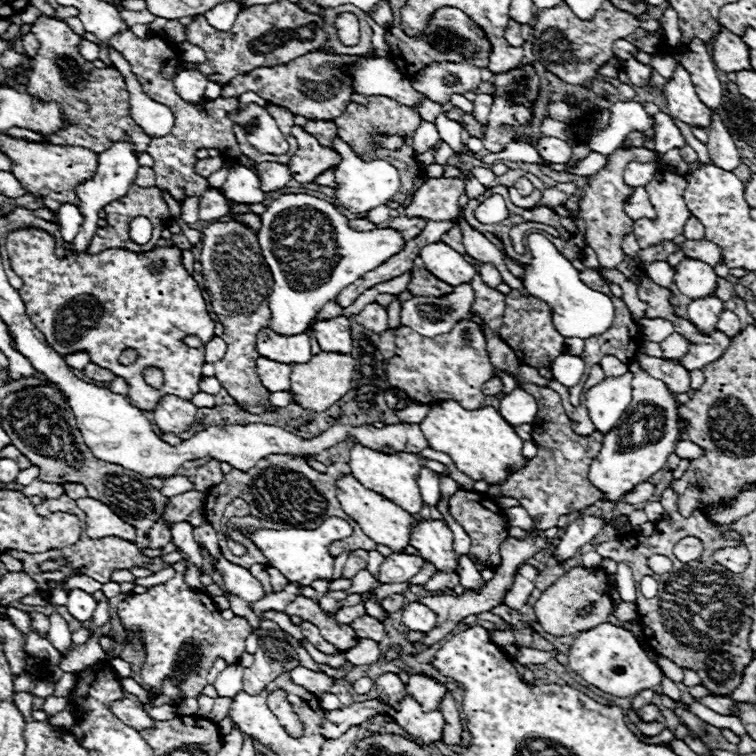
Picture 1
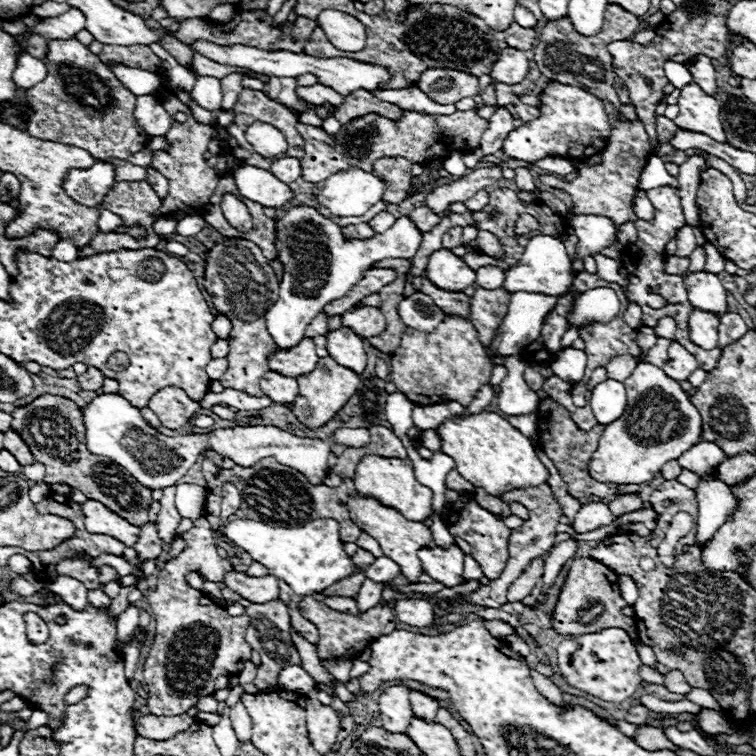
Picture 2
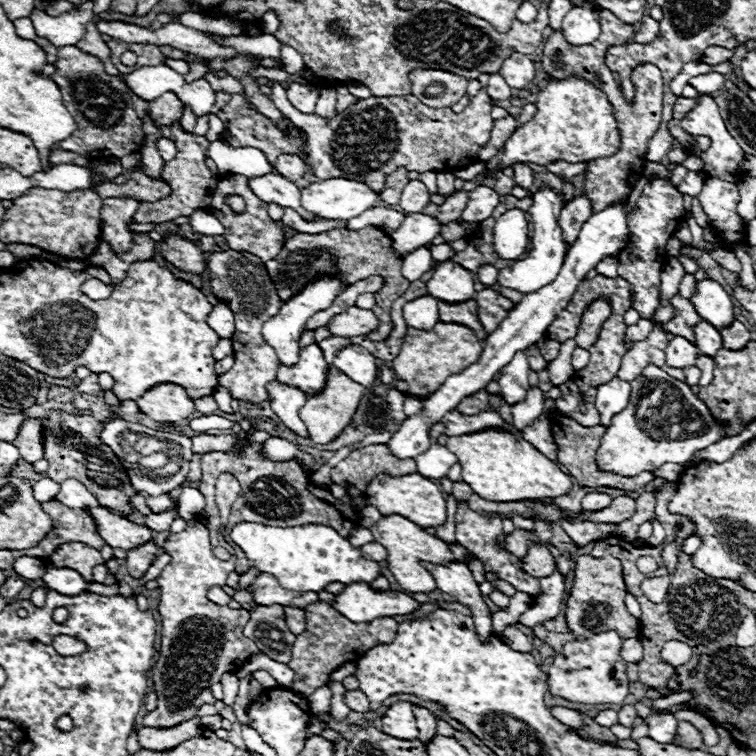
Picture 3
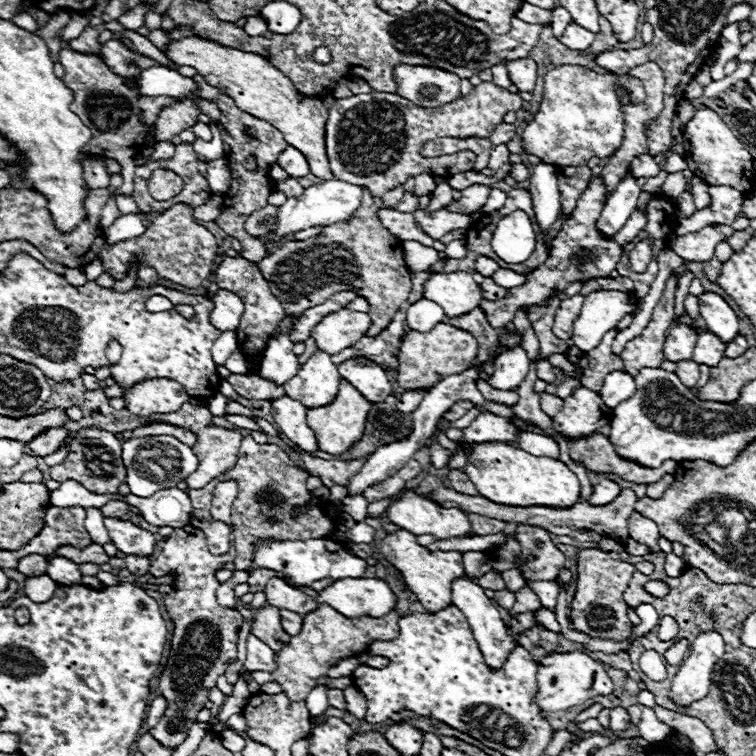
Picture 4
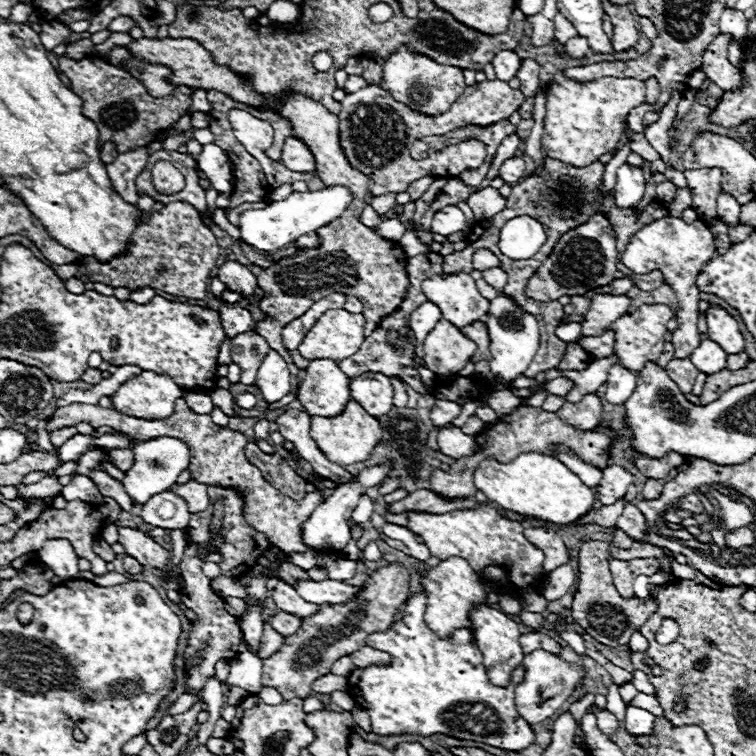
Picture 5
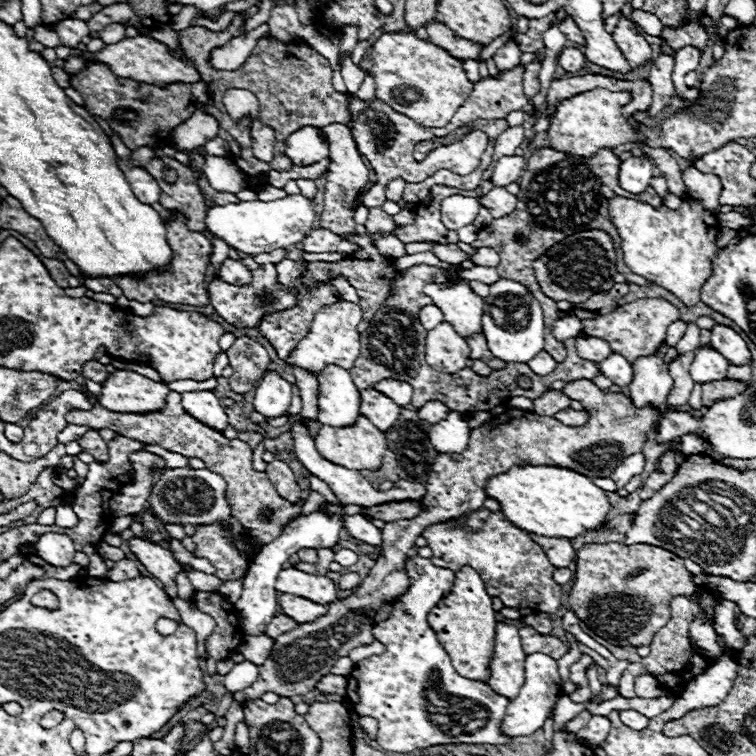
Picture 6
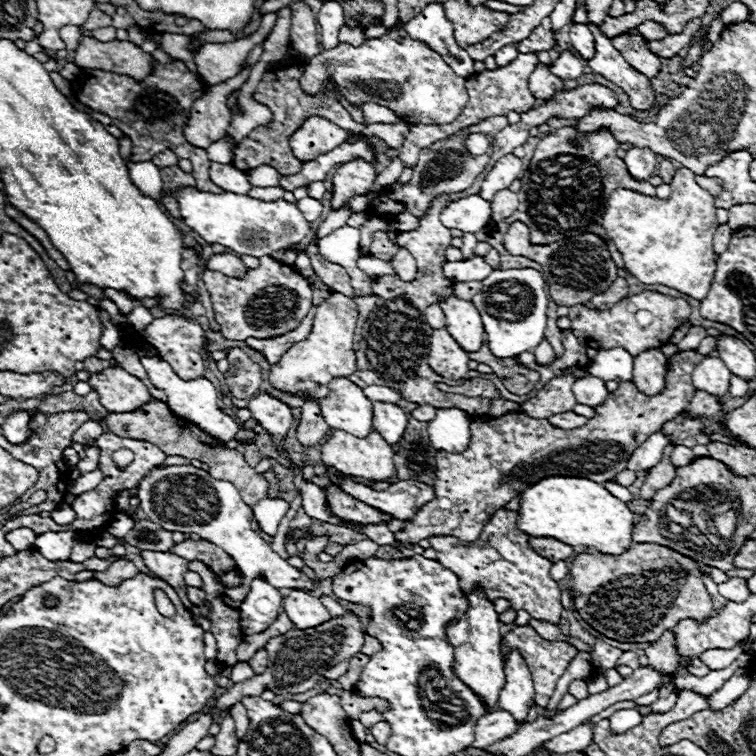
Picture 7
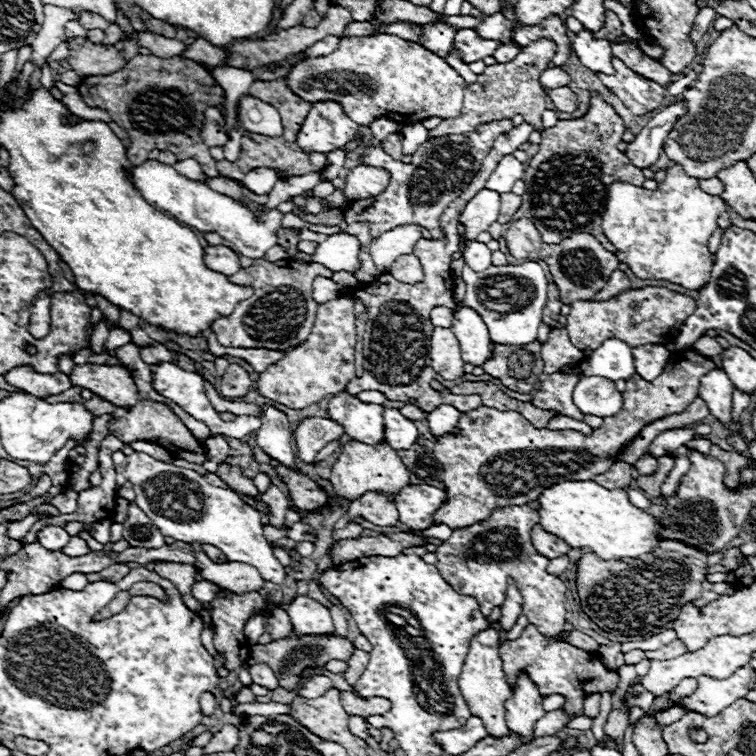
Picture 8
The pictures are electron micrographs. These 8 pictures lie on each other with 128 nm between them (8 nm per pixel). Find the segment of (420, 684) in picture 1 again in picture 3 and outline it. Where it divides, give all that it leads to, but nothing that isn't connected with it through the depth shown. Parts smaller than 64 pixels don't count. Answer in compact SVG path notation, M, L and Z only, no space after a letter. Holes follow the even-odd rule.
M414 706L414 716L420 730L418 738L426 744L436 734L436 716L428 708L420 708L420 706Z

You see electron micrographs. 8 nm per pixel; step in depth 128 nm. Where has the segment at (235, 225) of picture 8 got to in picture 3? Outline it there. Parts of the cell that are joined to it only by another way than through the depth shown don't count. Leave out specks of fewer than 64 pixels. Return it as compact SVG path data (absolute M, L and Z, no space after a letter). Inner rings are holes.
M330 178L310 184L302 190L302 208L316 216L350 220L364 210L374 208L378 194L364 182L348 178Z

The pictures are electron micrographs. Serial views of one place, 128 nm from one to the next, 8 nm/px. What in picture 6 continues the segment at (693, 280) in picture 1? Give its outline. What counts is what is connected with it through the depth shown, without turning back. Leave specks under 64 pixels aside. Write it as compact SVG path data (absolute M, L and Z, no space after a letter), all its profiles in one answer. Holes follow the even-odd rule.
M716 324L712 328L712 348L720 350L720 354L724 354L724 358L728 358L730 364L746 364L746 362L752 362L752 356L750 356L750 350L744 342L744 338L734 332L730 326L724 326L724 324Z

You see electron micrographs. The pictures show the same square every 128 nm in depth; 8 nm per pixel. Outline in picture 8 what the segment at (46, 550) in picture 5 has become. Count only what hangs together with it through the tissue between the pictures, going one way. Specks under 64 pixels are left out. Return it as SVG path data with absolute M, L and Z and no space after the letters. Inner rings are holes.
M109 519L101 520L91 524L91 529L82 528L88 531L91 536L102 544L106 544L110 539L110 526L112 522ZM44 526L38 532L38 542L48 550L62 550L68 544L68 532L58 526Z

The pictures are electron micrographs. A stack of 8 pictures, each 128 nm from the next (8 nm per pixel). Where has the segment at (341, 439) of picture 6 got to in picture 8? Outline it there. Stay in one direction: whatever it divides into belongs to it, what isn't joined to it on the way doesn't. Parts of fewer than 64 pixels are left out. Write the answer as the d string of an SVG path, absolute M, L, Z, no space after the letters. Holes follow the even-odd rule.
M350 440L340 448L340 456L332 466L330 482L334 484L334 494L340 498L338 502L342 504L346 500L360 498L366 490L382 490L386 494L396 494L410 484L410 476L408 476L408 468L402 464L396 450L390 448L386 442L370 446Z

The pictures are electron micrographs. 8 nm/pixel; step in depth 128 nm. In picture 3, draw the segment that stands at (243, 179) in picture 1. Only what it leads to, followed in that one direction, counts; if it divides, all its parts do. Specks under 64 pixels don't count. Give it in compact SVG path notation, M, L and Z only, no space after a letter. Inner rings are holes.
M264 174L264 176L252 176L248 178L250 190L264 202L268 204L280 204L282 208L292 208L296 210L302 218L310 220L312 214L306 212L300 204L300 190L290 182L288 178L280 174Z

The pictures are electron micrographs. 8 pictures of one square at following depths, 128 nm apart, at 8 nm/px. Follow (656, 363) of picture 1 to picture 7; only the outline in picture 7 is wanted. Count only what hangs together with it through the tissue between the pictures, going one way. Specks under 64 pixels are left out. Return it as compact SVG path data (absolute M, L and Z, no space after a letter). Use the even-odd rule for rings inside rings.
M678 168L676 176L672 180L672 198L660 200L660 198L648 198L644 194L618 188L610 194L606 214L602 218L602 226L608 230L608 236L614 240L616 248L620 250L626 270L636 276L644 284L664 284L668 288L674 288L694 300L702 300L710 288L710 282L714 278L716 270L716 258L718 254L712 248L712 236L718 228L716 220L716 206L714 196L702 190L694 174L688 168ZM692 328L680 342L678 342L678 350L680 352L686 352L686 350L696 350L698 348L698 344L700 344L700 340L702 338L706 338L708 334L706 334L706 330L702 330L702 328Z

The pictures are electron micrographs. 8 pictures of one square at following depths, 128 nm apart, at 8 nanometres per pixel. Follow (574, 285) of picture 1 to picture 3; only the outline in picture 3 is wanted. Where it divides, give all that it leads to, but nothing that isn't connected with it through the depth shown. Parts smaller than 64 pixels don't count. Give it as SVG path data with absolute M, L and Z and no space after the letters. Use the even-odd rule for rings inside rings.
M538 190L534 194L534 206L528 210L534 220L534 234L530 238L532 246L526 252L526 256L522 260L518 260L512 268L500 270L500 276L498 276L500 286L526 294L526 292L534 292L534 290L546 286L548 282L556 280L556 276L564 264L564 258L566 258L566 242L564 242L562 230L558 226L558 214L560 214L562 206L564 206L562 200L552 190ZM568 339L561 343L558 357L549 364L548 368L549 381L552 386L565 383L574 376L575 371L572 368L571 355L576 347L574 339Z

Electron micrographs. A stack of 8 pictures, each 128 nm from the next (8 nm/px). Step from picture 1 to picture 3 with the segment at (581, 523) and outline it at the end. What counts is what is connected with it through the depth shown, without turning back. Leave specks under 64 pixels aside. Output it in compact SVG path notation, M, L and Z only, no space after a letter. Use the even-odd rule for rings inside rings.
M598 492L586 494L586 496L584 496L584 500L582 500L582 512L584 512L584 514L598 512L598 510L606 508L610 502L612 502L612 498L610 498L608 494L598 494Z

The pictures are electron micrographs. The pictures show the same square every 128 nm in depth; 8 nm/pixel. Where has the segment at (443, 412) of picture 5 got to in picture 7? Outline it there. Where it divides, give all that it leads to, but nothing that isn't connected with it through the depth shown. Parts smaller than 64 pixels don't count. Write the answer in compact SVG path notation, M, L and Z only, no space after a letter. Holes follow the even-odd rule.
M424 404L424 406L418 406L416 410L412 410L412 416L414 416L416 420L420 420L420 422L430 422L432 418L436 418L436 410L438 410L438 408Z

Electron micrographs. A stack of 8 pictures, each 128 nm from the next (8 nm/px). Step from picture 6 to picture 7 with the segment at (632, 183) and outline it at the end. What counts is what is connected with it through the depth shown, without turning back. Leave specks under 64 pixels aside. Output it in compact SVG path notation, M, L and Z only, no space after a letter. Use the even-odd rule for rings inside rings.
M628 148L624 162L632 178L648 180L656 172L658 156L648 148Z

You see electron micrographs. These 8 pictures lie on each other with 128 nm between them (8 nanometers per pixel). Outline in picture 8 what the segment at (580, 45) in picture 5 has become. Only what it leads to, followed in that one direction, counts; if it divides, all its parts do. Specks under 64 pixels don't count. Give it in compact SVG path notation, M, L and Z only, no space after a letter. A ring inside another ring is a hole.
M546 68L540 74L540 84L546 88L558 88L558 86L566 86L570 82L570 74L564 68Z

